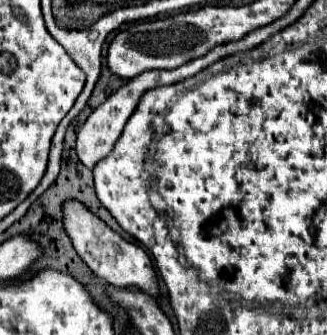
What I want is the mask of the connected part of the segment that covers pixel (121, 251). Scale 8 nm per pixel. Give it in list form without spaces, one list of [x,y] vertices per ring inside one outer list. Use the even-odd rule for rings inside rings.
[[[66,199],[62,203],[64,213],[64,229],[72,239],[72,245],[76,253],[82,257],[82,261],[104,281],[116,285],[116,287],[138,287],[154,297],[158,297],[158,283],[154,277],[154,269],[150,263],[150,257],[146,251],[126,239],[122,239],[116,231],[112,231],[98,215],[90,211],[84,203],[78,199]]]

